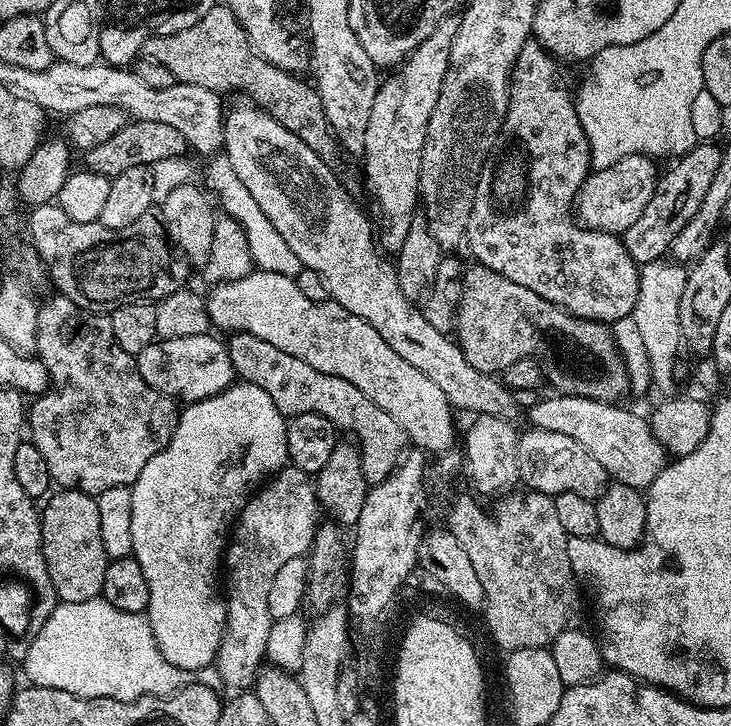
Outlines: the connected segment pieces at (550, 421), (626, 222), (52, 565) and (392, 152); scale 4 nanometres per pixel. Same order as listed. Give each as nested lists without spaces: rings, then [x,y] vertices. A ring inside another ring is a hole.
[[[545,395],[534,407],[527,409],[528,424],[542,430],[554,430],[554,434],[566,434],[574,438],[578,446],[586,446],[605,472],[617,484],[625,484],[637,490],[647,490],[664,469],[666,453],[662,442],[652,433],[651,423],[619,403],[607,404],[594,398],[581,396]]]
[[[630,154],[626,158],[618,158],[618,162],[610,166],[595,169],[584,180],[584,185],[576,195],[574,212],[579,223],[585,228],[617,234],[623,234],[627,228],[634,226],[656,189],[656,164],[653,157]]]
[[[73,488],[56,490],[43,501],[40,512],[40,533],[42,534],[42,554],[46,558],[47,583],[52,583],[56,600],[70,602],[90,602],[100,596],[102,582],[106,579],[109,559],[102,547],[102,529],[98,527],[98,502],[91,492],[79,492]]]
[[[453,14],[444,17],[442,22],[417,46],[408,59],[391,73],[392,76],[381,83],[374,98],[374,110],[370,110],[370,122],[366,126],[366,142],[364,143],[364,180],[368,183],[368,192],[380,211],[378,220],[378,244],[385,253],[399,253],[402,242],[406,242],[406,234],[412,225],[412,218],[420,200],[420,167],[422,166],[422,150],[426,146],[426,130],[430,126],[430,114],[434,114],[434,105],[438,103],[438,94],[442,94],[442,82],[446,78],[446,70],[450,62],[450,46],[454,46],[454,34],[458,34],[460,16]]]

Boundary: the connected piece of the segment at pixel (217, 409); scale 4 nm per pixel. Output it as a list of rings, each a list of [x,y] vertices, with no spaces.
[[[233,383],[231,388],[210,398],[189,403],[180,413],[172,440],[142,466],[142,474],[130,485],[134,502],[132,555],[142,566],[150,586],[146,613],[150,630],[154,630],[158,650],[162,650],[166,662],[178,666],[185,674],[199,673],[216,659],[228,613],[222,595],[222,549],[253,489],[289,463],[287,429],[288,420],[270,402],[266,390],[253,384]]]

